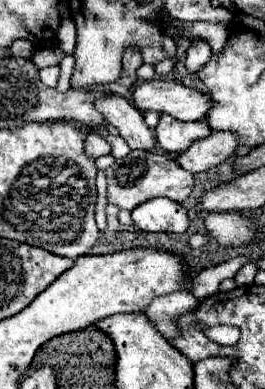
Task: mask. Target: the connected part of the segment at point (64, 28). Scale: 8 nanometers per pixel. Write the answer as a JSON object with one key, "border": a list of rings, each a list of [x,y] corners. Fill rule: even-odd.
{"border":[[[64,20],[58,30],[58,47],[66,54],[72,54],[74,44],[76,44],[76,26],[72,20]]]}

